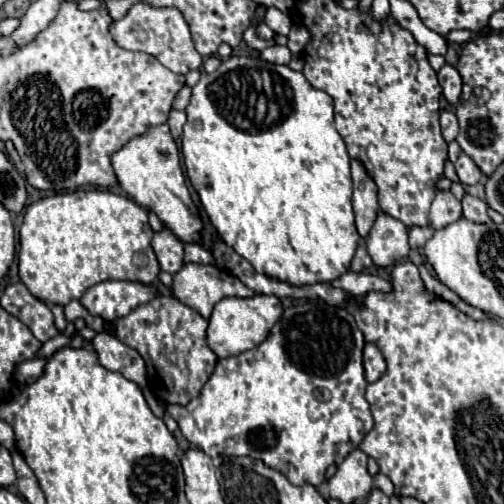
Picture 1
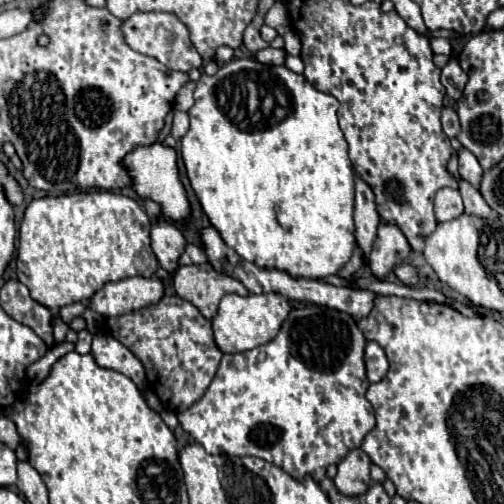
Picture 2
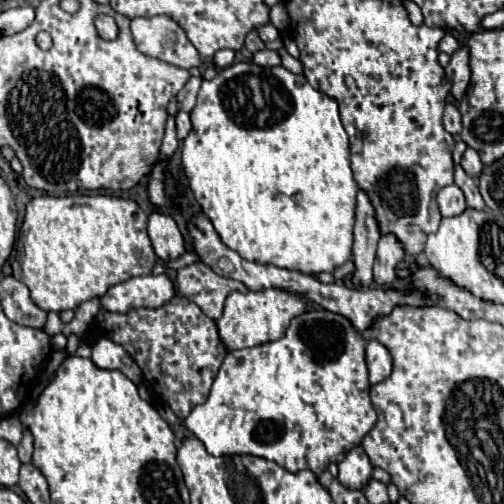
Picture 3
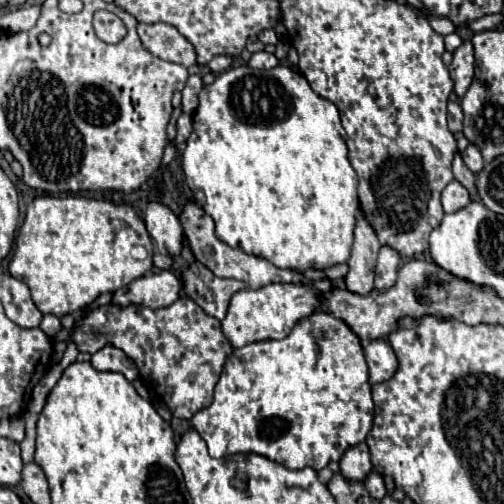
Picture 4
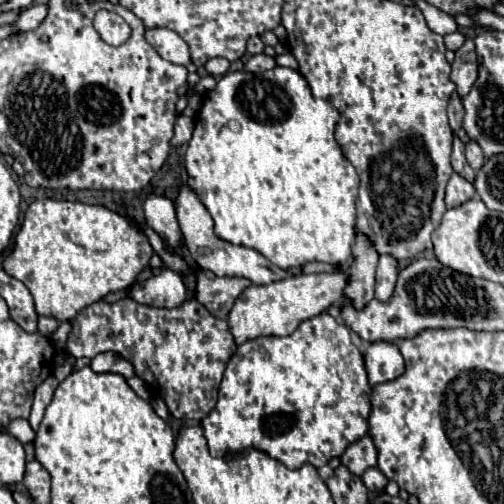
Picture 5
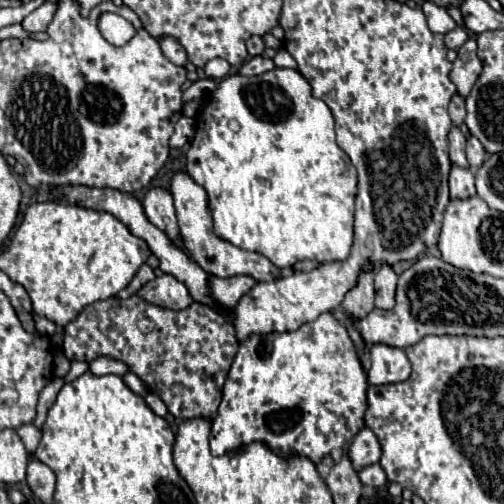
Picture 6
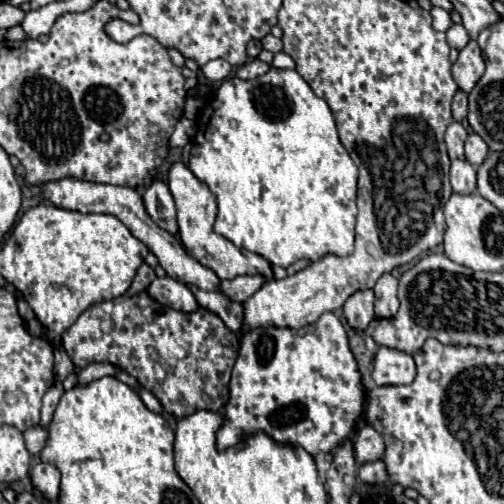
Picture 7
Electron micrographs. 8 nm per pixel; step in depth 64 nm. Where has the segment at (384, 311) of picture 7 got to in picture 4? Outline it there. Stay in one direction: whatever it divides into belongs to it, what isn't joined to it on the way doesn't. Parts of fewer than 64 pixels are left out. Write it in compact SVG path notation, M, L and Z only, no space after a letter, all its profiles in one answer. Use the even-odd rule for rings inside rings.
M382 246L378 254L378 264L376 264L376 288L386 290L392 288L398 276L398 266L400 266L400 254L394 248Z

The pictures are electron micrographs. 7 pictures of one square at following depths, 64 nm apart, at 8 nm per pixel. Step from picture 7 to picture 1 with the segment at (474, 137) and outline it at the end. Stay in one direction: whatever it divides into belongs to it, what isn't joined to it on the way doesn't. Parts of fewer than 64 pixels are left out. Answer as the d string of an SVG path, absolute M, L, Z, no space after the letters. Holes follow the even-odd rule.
M460 154L460 158L456 160L456 176L460 180L460 184L476 184L482 180L482 172L480 168L466 156L466 154Z

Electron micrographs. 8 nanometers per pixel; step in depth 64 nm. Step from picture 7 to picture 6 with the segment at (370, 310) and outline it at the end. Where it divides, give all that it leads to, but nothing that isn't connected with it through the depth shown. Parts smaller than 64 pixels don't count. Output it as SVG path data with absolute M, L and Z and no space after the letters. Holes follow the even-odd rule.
M366 264L358 276L358 282L352 290L348 290L344 302L344 310L352 318L362 318L374 308L374 270L372 264Z

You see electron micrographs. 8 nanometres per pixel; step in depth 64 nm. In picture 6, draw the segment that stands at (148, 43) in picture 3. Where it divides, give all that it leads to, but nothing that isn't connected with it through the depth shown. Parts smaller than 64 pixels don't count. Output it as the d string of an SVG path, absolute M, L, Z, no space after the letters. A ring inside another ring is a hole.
M160 36L160 38L158 38L158 44L160 44L164 56L166 56L170 62L174 62L174 64L178 64L178 66L184 66L184 64L188 62L188 56L186 56L186 52L184 52L184 46L182 46L176 38L172 38L172 36Z

